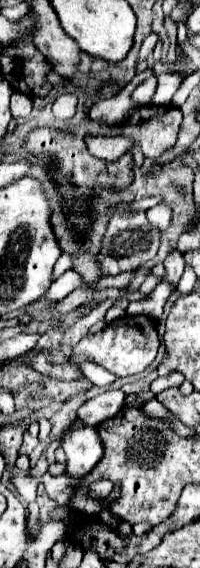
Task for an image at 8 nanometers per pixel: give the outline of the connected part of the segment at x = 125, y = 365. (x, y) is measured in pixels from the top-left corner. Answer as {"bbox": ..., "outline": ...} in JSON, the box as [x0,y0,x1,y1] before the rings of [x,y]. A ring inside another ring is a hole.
{"bbox":[36,315,158,381],"outline":[[[124,315],[112,323],[106,325],[104,331],[100,333],[90,333],[84,339],[80,339],[78,345],[74,345],[72,349],[72,357],[70,363],[66,365],[50,365],[48,361],[40,359],[36,371],[50,375],[52,379],[60,379],[60,381],[76,381],[82,379],[82,363],[96,363],[100,367],[104,367],[106,371],[114,373],[116,377],[132,377],[142,373],[154,359],[158,353],[158,329],[156,329],[156,321],[148,315]]]}

